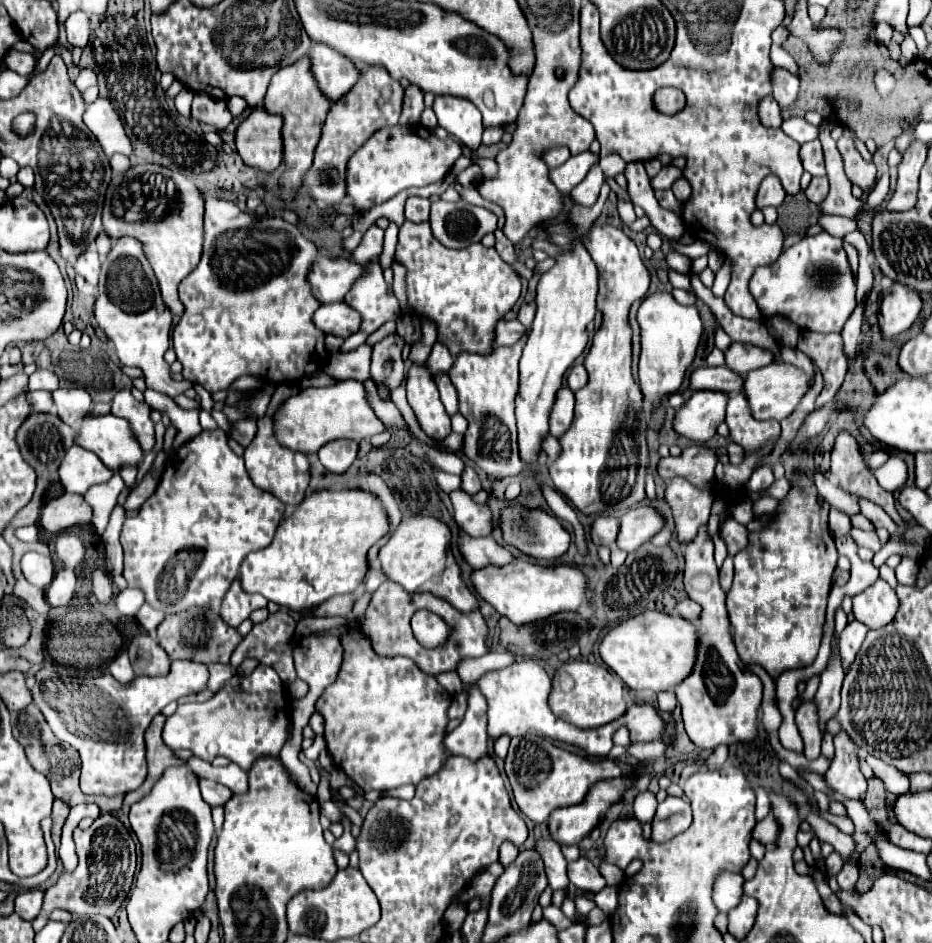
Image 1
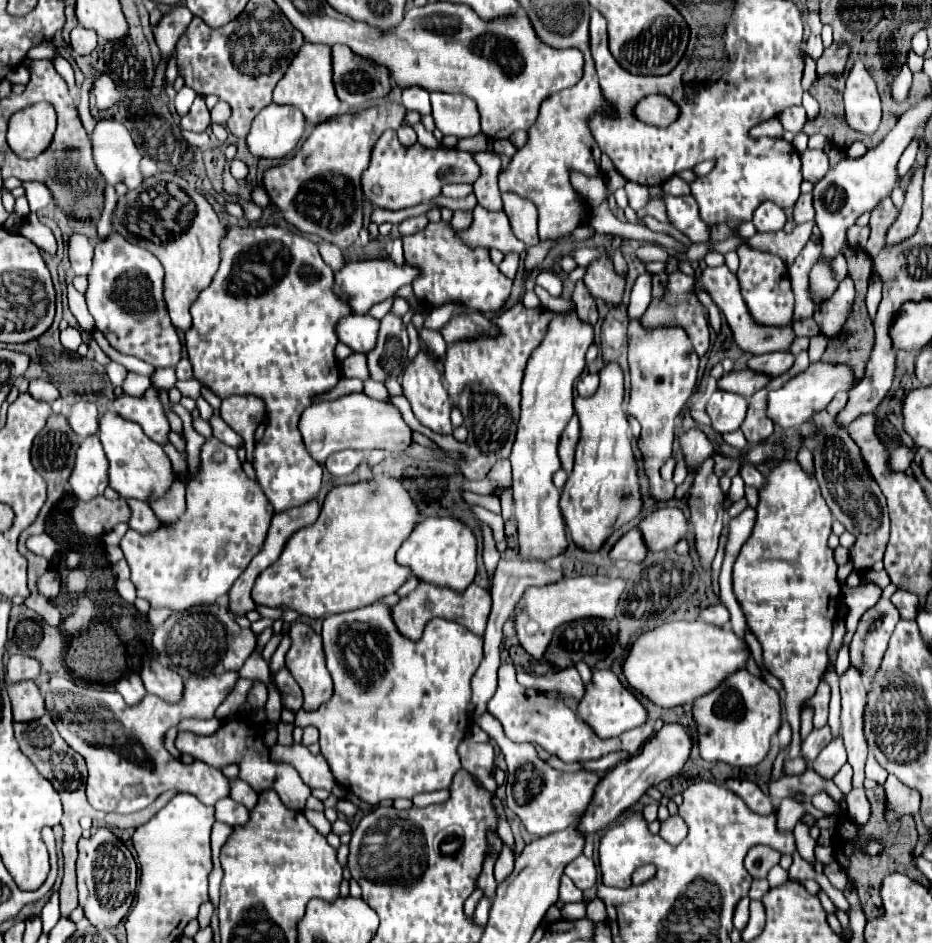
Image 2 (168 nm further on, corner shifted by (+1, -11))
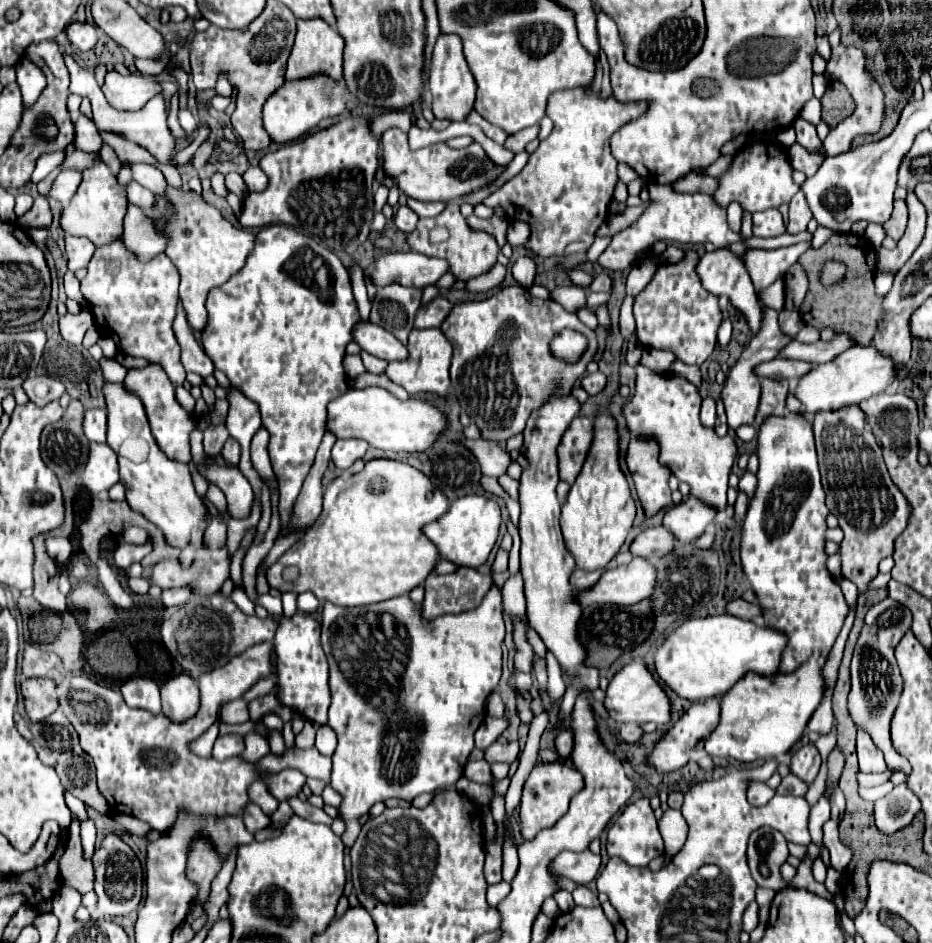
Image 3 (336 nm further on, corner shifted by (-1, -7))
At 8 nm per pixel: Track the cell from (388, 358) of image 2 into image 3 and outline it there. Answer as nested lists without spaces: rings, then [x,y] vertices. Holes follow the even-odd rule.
[[[396,282],[392,286],[380,286],[372,300],[370,322],[390,330],[400,342],[406,342],[420,308],[420,298],[422,290],[416,288],[406,288]]]

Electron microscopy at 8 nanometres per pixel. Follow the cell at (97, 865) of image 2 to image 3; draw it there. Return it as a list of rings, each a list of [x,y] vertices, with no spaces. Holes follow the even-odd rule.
[[[110,834],[102,840],[100,848],[96,848],[92,856],[92,864],[96,870],[96,882],[94,890],[98,894],[98,912],[104,918],[116,918],[126,916],[132,910],[136,910],[142,902],[142,866],[136,858],[134,850],[118,836]]]

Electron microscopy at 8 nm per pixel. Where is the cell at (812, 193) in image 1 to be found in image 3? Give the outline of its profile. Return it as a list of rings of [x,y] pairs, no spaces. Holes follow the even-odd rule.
[[[802,192],[794,194],[794,198],[790,202],[790,210],[788,210],[788,226],[786,226],[786,230],[790,234],[804,232],[810,220],[812,220],[812,212],[808,210],[808,204],[806,204],[804,194]]]

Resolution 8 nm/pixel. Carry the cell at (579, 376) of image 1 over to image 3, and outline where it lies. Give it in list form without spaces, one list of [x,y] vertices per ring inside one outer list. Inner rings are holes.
[[[602,372],[586,374],[586,376],[582,378],[582,388],[584,388],[590,396],[594,396],[594,394],[602,392],[602,390],[604,390],[604,386],[606,386],[606,376],[604,376]]]

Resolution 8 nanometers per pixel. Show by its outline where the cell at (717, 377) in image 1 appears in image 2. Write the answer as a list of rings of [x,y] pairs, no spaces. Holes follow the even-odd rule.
[[[744,368],[744,370],[734,370],[734,372],[724,374],[718,380],[718,390],[730,390],[732,394],[742,394],[744,398],[750,398],[754,392],[762,390],[768,382],[770,382],[768,376],[756,374]]]

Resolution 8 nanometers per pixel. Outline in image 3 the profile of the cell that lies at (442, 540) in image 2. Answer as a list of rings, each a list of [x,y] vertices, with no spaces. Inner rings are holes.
[[[470,494],[452,502],[450,510],[442,518],[424,526],[424,534],[436,544],[442,558],[448,558],[460,566],[478,568],[480,564],[486,562],[488,554],[492,552],[498,540],[500,522],[502,522],[502,508],[498,502],[488,500],[486,496],[480,494]]]

